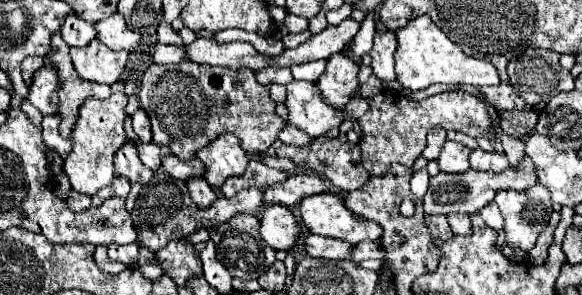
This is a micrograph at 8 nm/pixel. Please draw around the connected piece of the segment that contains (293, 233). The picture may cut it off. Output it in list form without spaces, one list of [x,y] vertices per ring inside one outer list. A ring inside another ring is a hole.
[[[270,205],[262,211],[260,223],[262,223],[260,235],[274,249],[294,251],[298,247],[302,227],[290,209],[282,205]]]

